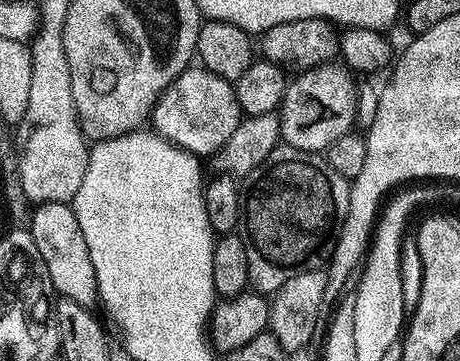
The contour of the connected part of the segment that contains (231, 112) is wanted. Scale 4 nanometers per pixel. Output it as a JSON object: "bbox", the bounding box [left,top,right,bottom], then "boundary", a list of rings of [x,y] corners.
{"bbox":[151,64,242,156],"boundary":[[[193,64],[161,93],[153,106],[151,126],[153,122],[155,133],[174,142],[180,150],[188,150],[198,156],[212,156],[227,144],[242,117],[234,83],[215,76],[215,72],[200,64]]]}

